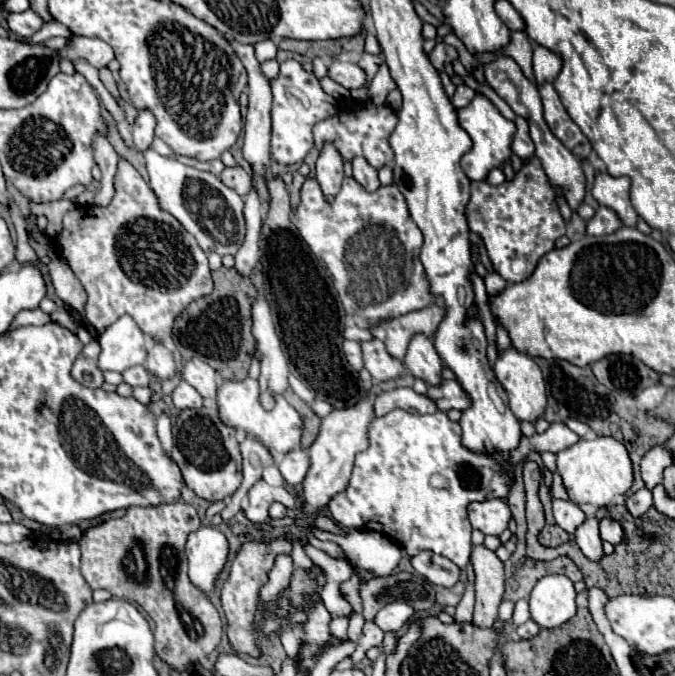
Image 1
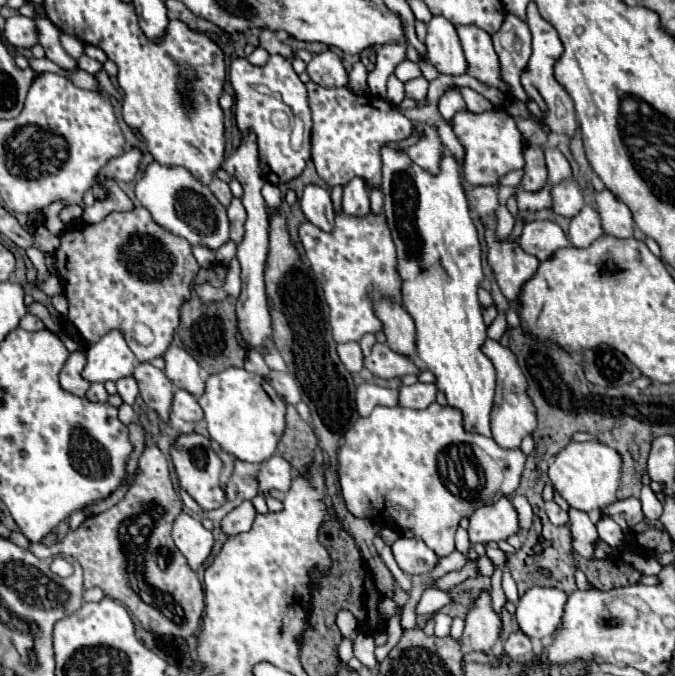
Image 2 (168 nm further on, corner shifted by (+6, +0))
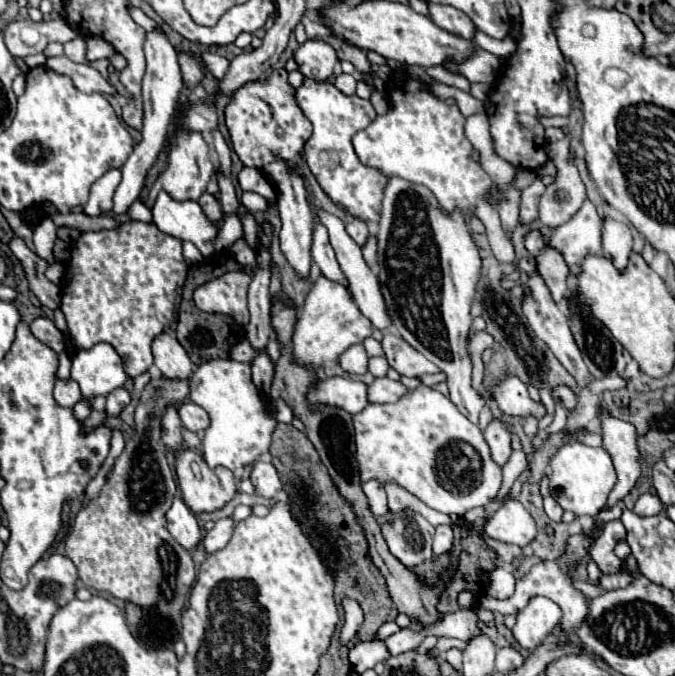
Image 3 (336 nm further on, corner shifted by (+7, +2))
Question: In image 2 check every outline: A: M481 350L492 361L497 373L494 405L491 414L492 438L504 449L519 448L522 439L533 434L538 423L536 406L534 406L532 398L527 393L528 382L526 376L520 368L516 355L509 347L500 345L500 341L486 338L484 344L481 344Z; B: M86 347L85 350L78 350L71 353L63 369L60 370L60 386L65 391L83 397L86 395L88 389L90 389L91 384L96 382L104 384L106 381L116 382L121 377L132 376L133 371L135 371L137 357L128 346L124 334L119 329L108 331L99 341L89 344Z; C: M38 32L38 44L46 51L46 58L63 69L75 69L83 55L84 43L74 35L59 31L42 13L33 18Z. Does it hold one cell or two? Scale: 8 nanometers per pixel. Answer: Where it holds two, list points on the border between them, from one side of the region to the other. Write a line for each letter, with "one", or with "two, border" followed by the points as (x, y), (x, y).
A: one
B: two, border (85, 350), (86, 361), (81, 370), (81, 375), (90, 384)
C: two, border (61, 32), (59, 34), (61, 47), (76, 62)

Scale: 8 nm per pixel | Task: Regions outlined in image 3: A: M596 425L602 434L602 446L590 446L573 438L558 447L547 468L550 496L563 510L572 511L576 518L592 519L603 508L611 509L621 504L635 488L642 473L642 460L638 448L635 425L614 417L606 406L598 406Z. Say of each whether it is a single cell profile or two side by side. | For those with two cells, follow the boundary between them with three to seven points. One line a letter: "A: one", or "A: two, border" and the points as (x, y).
A: two, border (602, 446), (610, 457), (616, 474), (616, 480), (608, 493), (604, 507)

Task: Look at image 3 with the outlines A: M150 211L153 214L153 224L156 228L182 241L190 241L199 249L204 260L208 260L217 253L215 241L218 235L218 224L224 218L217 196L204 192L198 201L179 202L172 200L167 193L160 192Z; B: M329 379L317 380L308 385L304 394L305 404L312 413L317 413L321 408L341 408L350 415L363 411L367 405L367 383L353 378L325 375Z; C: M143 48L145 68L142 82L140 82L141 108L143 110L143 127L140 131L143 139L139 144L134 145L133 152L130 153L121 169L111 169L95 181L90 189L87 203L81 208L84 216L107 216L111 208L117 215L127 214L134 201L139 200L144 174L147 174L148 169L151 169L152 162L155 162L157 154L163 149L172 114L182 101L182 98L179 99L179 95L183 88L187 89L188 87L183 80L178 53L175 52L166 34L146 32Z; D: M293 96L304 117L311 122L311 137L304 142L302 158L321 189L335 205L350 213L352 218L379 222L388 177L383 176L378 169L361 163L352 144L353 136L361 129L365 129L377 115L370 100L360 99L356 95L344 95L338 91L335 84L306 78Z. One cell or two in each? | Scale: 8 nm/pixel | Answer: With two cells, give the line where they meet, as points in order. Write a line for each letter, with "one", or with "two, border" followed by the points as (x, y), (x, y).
A: two, border (196, 201), (202, 212), (212, 222), (218, 223)
B: one
C: two, border (120, 169), (119, 182), (111, 195), (112, 207)
D: one

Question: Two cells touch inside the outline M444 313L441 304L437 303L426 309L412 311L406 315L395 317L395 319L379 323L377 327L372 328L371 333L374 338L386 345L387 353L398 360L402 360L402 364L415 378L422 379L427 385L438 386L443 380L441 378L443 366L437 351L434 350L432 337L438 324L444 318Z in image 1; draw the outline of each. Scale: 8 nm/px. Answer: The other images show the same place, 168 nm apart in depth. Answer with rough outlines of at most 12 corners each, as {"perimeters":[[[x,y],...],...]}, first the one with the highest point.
{"perimeters":[[[437,303],[379,323],[372,336],[403,360],[417,333],[432,338],[444,309]],[[410,339],[402,364],[415,378],[438,386],[443,366],[433,340]]]}

